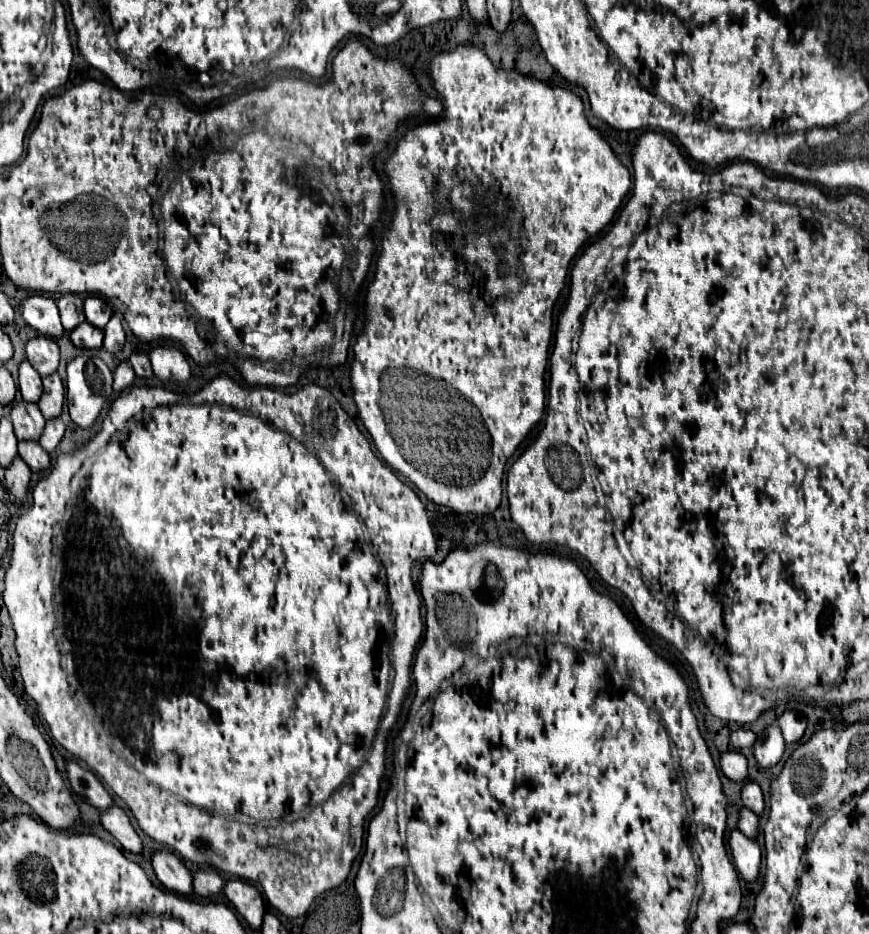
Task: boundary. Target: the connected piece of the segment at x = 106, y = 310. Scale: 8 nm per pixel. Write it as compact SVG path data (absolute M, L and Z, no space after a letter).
M88 297L84 301L84 315L86 315L88 323L96 325L98 329L104 329L104 325L112 317L112 309L110 309L110 305L104 299L100 299L100 297Z

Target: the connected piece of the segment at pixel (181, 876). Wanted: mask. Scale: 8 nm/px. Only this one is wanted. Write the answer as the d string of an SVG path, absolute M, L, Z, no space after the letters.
M156 851L152 855L152 867L158 877L158 881L176 893L190 895L192 883L190 883L190 871L184 867L184 863L170 851Z

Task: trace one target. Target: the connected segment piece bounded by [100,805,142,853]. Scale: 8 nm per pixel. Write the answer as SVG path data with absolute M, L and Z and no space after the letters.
M110 805L108 809L102 809L100 823L126 851L132 851L132 853L142 851L142 841L138 833L134 831L128 815L118 805Z

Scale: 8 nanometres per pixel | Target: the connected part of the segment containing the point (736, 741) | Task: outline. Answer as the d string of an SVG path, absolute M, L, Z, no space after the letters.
M736 729L730 737L730 743L734 749L742 749L742 747L752 747L756 741L756 735L750 729Z

